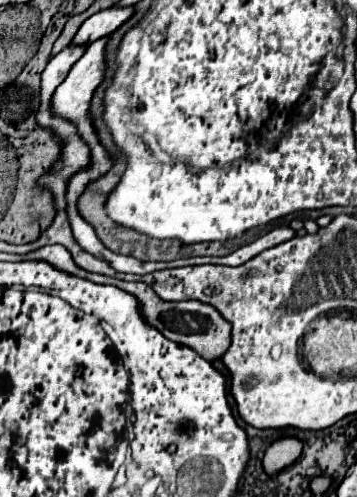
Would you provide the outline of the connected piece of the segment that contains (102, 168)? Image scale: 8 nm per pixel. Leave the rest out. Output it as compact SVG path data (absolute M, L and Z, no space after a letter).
M102 37L102 39L98 39L98 41L94 41L94 43L90 43L88 45L88 49L86 49L86 53L82 55L82 59L72 67L72 71L68 73L68 77L62 81L62 85L56 89L56 93L54 93L54 97L52 97L52 109L54 109L54 113L58 113L58 115L62 115L62 117L66 117L66 119L70 119L70 121L74 121L76 123L76 127L78 127L78 131L80 131L80 135L84 137L84 141L88 143L88 147L92 149L92 173L88 175L90 179L100 179L102 175L106 175L110 169L112 169L112 165L114 165L114 159L110 157L110 153L102 147L102 143L100 143L100 137L98 137L98 133L96 133L96 129L94 129L94 125L92 125L92 119L90 119L90 103L92 103L92 95L94 95L94 91L102 85L102 81L104 81L104 73L106 73L106 43L108 43L108 39L110 37Z

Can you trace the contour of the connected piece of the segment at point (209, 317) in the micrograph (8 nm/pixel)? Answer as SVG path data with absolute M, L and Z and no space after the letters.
M178 301L172 303L172 307L140 307L140 315L166 339L198 351L206 361L222 357L230 347L230 323L212 305L204 305L200 301Z

